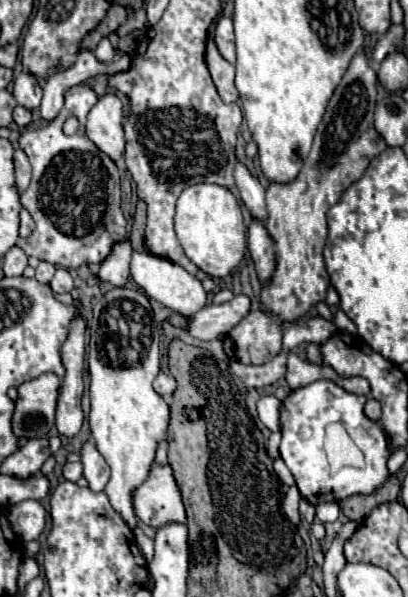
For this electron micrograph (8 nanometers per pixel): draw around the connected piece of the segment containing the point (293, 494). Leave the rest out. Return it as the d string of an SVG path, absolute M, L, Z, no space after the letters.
M294 485L294 487L288 489L288 493L286 493L286 497L284 497L284 503L282 503L284 513L288 515L288 519L290 519L294 525L300 523L300 515L298 515L298 501L300 501L300 491L298 491L298 487Z

